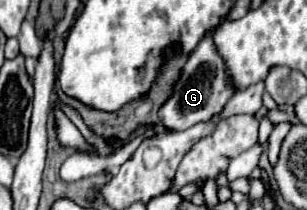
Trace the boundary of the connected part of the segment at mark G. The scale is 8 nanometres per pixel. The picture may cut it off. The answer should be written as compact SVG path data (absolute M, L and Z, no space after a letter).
M209 30L203 40L197 44L197 48L189 54L189 60L187 64L183 66L181 70L181 76L179 80L175 82L173 86L173 92L171 96L167 98L167 102L157 110L157 116L159 116L159 122L169 130L169 132L183 132L199 122L207 122L215 116L219 116L227 104L227 100L235 94L235 88L231 88L231 84L227 84L227 72L223 72L223 60L219 60L219 52L215 52L215 48L211 48L211 32L215 30Z

